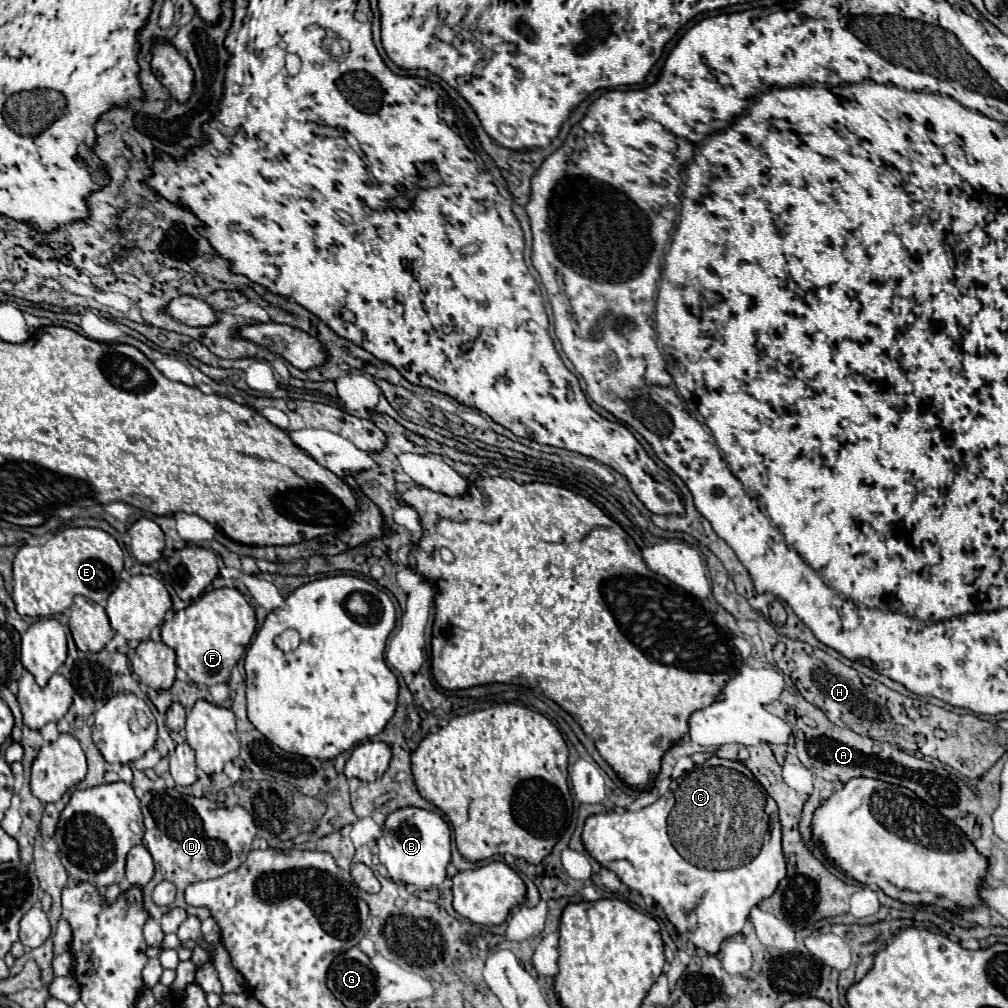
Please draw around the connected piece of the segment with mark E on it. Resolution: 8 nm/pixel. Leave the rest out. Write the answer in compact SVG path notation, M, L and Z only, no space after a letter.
M65 528L41 546L23 546L13 562L13 602L21 616L51 616L71 608L77 594L105 604L121 582L123 552L117 540L97 528Z

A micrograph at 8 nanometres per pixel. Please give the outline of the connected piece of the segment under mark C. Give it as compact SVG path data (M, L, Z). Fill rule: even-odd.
M712 756L702 766L704 768L693 768L683 778L679 788L675 790L675 796L673 790L667 790L657 802L637 812L625 809L618 812L616 807L605 814L589 816L581 838L585 850L603 868L615 872L627 888L639 892L641 896L651 896L665 910L667 918L675 924L679 934L683 934L691 944L695 944L695 948L703 948L709 954L717 954L725 938L743 930L751 908L775 892L779 880L785 876L785 858L779 819L771 822L769 816L777 817L777 804L766 794L750 770L742 762L717 756Z

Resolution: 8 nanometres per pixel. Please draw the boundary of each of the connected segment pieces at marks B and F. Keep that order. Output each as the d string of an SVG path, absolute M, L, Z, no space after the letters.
M401 808L387 816L377 848L379 860L387 868L391 880L415 886L417 890L429 890L441 886L445 880L445 868L451 860L451 830L435 812L423 808Z
M217 588L217 590L205 592L199 600L195 600L185 610L175 612L175 616L171 620L165 620L161 626L161 638L169 648L175 650L177 666L181 670L185 670L193 682L213 686L213 684L227 684L229 682L231 670L235 668L235 664L243 656L245 648L249 646L249 642L255 634L255 628L257 628L255 608L245 600L245 596L235 588Z

